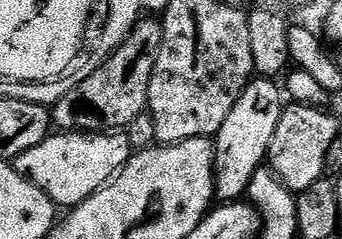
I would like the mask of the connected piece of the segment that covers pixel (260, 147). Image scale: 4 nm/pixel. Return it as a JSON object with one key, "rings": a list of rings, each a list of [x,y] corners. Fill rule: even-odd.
{"rings":[[[253,78],[242,90],[238,102],[234,102],[234,110],[222,122],[222,130],[218,130],[214,137],[216,150],[216,194],[215,199],[220,202],[236,202],[247,193],[250,178],[262,167],[265,167],[270,142],[274,142],[278,122],[282,118],[286,107],[282,88],[276,85],[272,78]]]}

